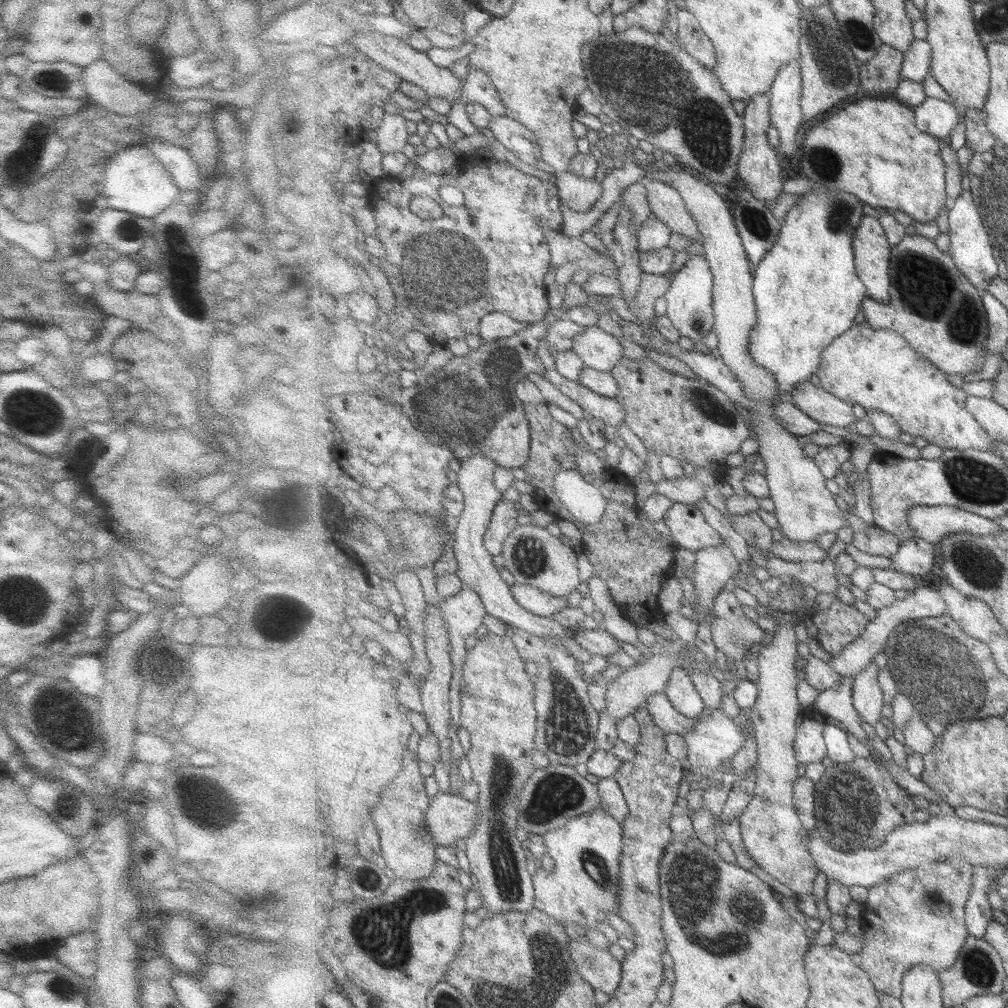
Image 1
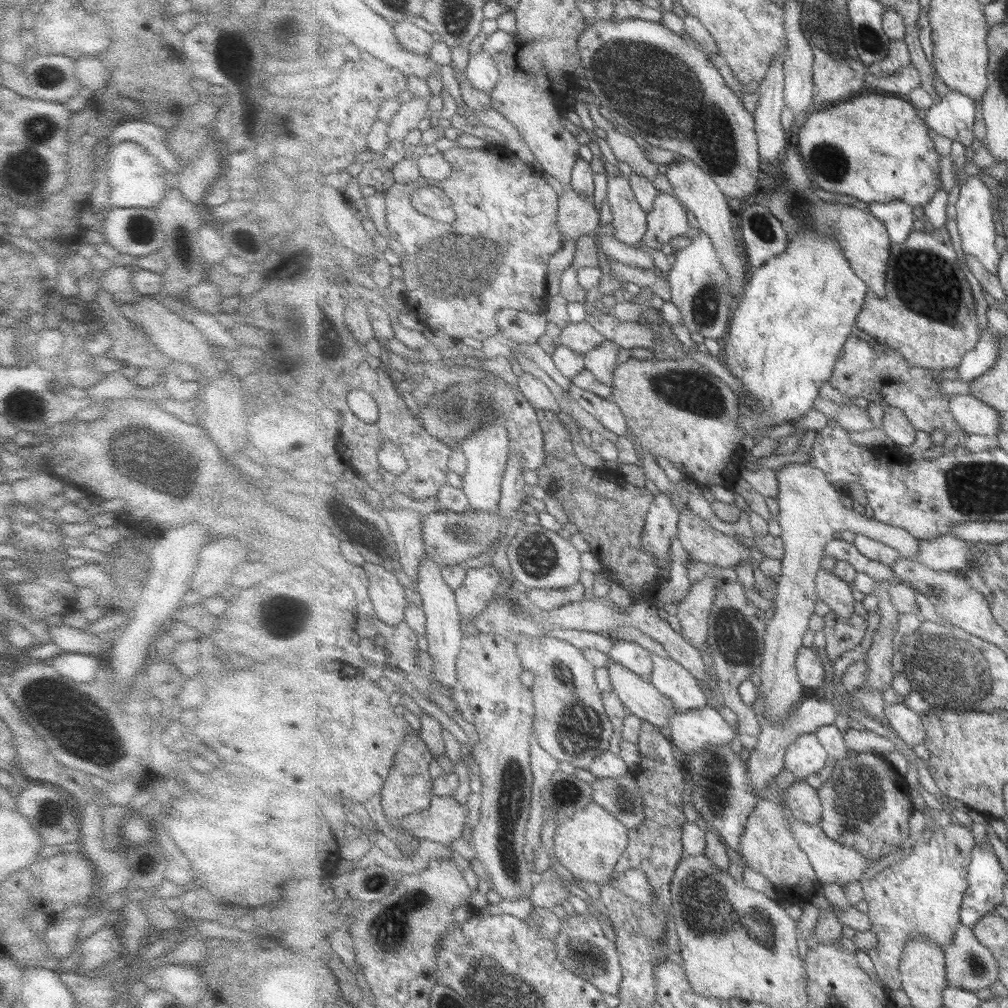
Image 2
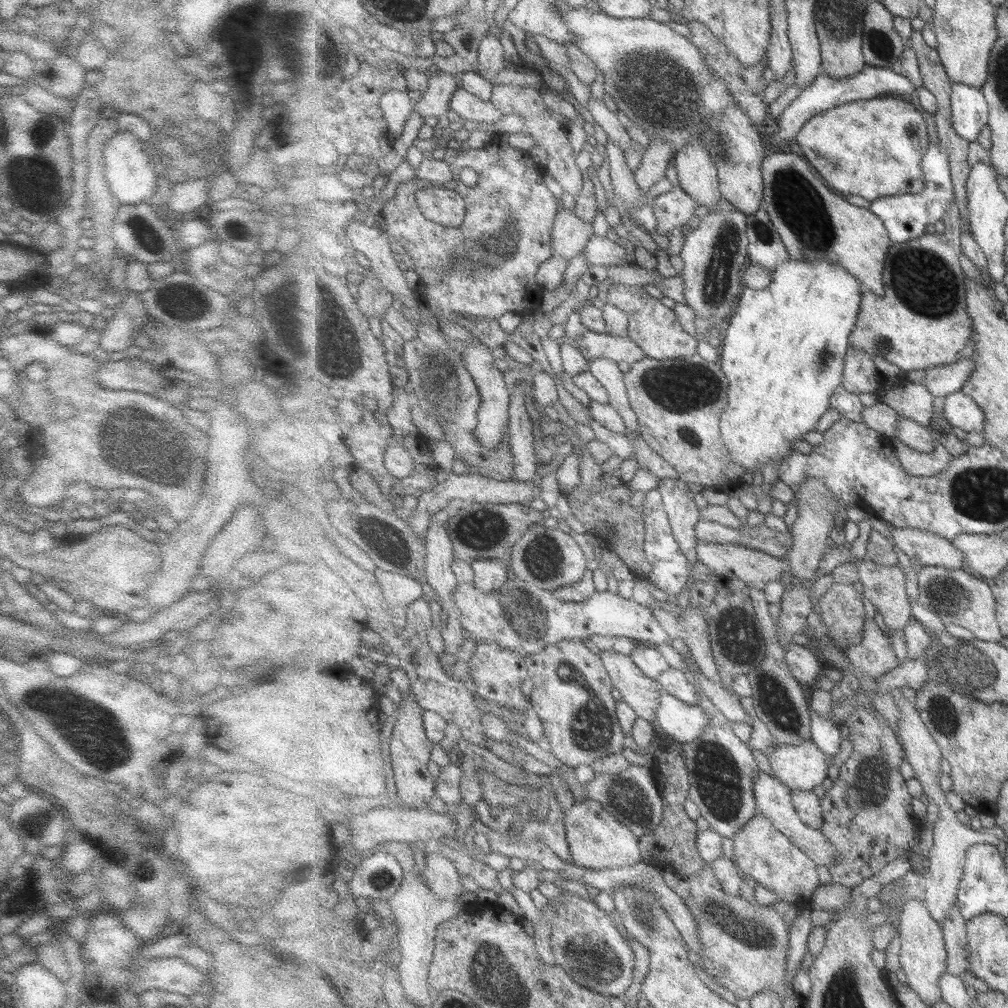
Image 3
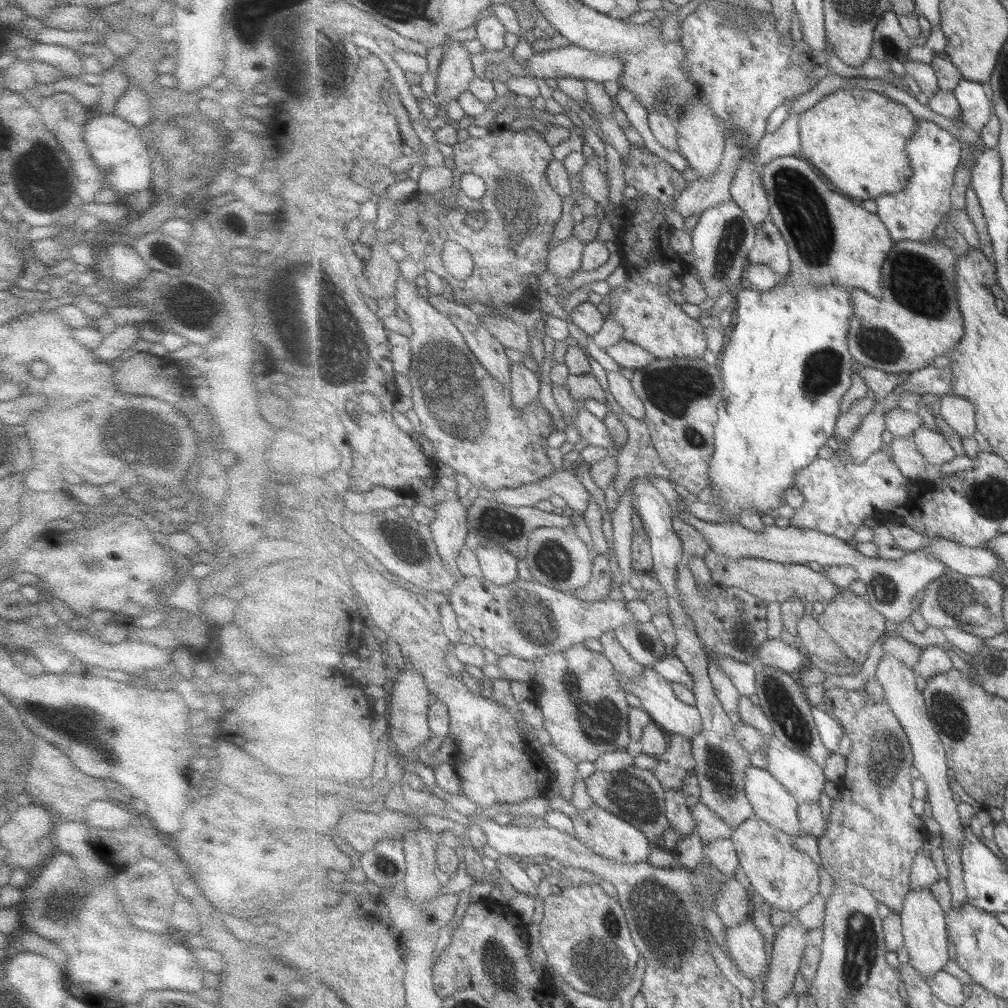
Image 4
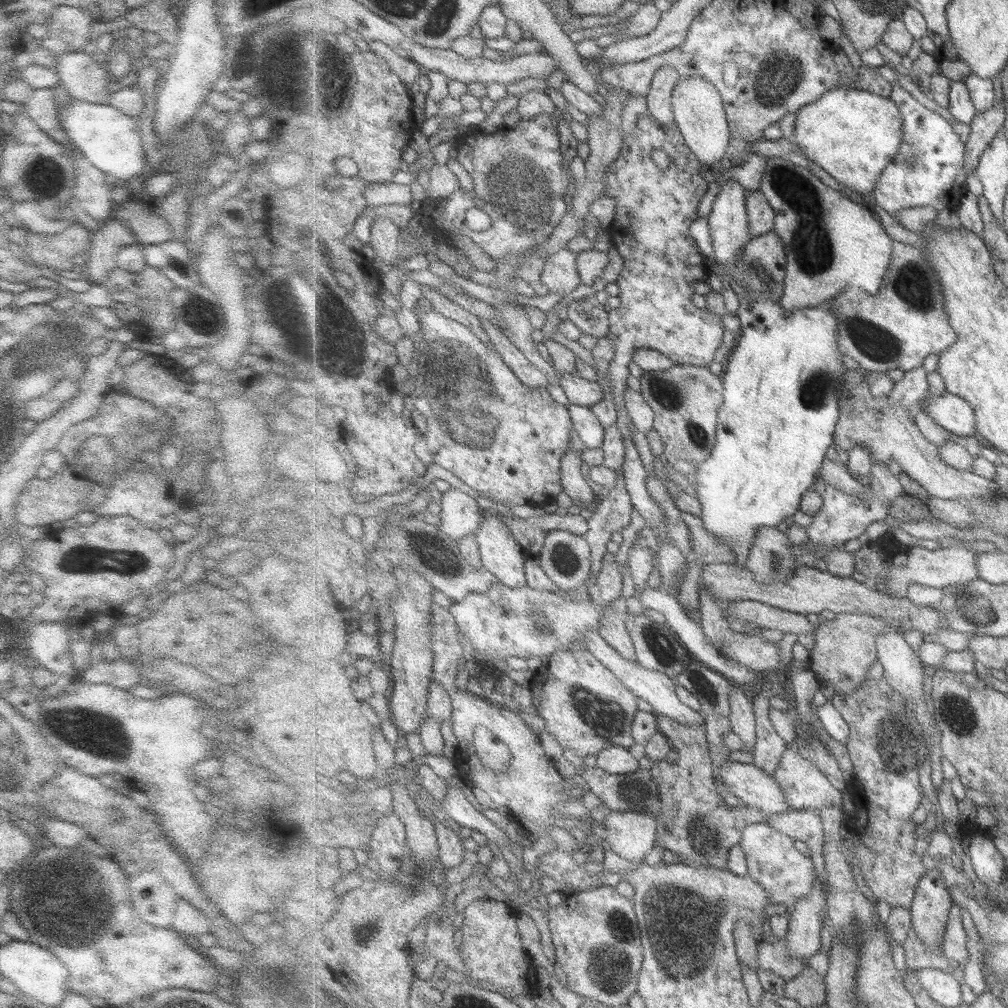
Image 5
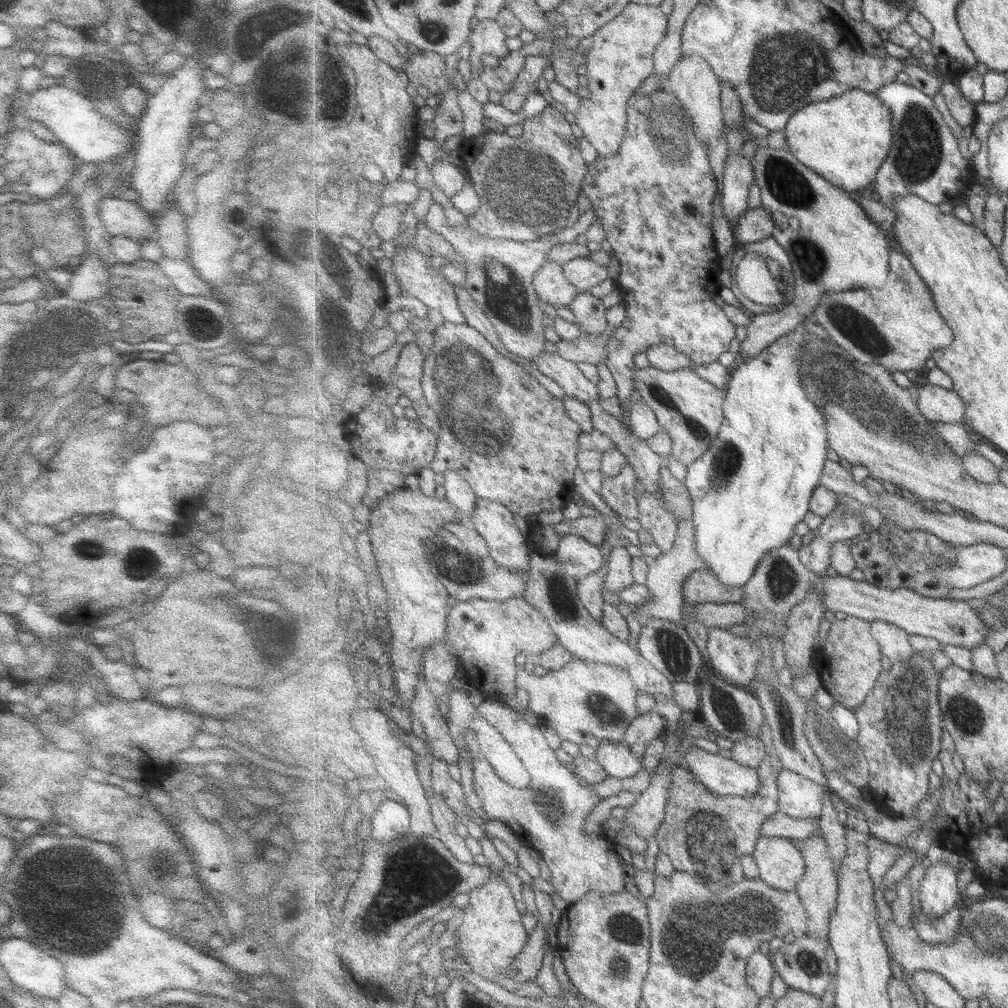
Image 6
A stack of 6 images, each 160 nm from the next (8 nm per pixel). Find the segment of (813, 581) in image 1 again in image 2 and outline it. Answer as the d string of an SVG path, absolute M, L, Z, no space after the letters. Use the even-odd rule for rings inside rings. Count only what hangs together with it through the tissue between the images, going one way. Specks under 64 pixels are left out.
M833 569L819 571L816 584L820 600L837 616L851 618L856 613L856 601L851 585L837 576Z

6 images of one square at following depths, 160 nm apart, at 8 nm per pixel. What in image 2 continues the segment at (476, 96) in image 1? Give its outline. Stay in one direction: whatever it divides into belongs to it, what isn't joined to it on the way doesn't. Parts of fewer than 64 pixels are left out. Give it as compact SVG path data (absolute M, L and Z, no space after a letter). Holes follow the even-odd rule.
M481 49L470 55L469 67L466 71L466 78L475 88L494 94L498 83L501 81L498 60L495 54Z

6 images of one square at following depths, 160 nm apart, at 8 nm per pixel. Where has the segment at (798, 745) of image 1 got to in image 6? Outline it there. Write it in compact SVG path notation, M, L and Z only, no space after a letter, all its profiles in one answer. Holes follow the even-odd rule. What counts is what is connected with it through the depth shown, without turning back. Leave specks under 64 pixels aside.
M785 768L778 776L778 791L779 810L796 819L820 818L825 796L833 794L827 785Z

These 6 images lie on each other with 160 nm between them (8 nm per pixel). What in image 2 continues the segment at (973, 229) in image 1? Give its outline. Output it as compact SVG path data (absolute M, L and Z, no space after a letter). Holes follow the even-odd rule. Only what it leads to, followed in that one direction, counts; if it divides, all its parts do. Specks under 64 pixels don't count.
M977 174L967 177L961 184L960 195L955 205L955 220L964 255L976 256L985 265L985 268L993 274L997 274L1001 263L1001 254L997 252L997 246L995 246L995 238L999 233L996 226L997 212L994 210L995 198L996 196L987 186L981 174Z

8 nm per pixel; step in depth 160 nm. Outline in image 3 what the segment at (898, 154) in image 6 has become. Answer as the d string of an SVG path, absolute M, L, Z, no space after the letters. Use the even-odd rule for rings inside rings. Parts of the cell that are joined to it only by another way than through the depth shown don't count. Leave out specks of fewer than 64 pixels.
M930 142L922 167L926 175L926 187L917 194L886 196L870 204L871 212L875 213L886 225L893 243L906 243L925 236L927 228L943 221L947 210L956 201L956 192L951 172L950 154L947 147L938 142Z

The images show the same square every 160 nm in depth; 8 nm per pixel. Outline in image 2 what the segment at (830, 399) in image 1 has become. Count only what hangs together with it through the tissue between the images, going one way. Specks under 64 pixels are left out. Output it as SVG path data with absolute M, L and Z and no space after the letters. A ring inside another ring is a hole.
M820 397L815 401L814 409L823 414L828 421L834 420L839 426L849 432L863 432L873 429L871 416L864 408L859 406L839 406L827 400L822 400Z

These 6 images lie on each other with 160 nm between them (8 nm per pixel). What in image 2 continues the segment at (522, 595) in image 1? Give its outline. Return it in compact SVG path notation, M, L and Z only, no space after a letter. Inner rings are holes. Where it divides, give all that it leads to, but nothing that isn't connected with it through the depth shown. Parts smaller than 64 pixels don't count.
M583 580L566 589L527 589L529 600L540 609L551 609L569 604L570 602L582 601L585 597Z

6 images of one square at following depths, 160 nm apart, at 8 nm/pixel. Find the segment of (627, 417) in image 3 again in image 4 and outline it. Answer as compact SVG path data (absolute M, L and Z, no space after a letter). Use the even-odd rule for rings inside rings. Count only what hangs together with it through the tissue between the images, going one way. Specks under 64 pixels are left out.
M617 371L607 372L609 392L618 405L632 418L644 421L646 416L646 405L635 392L634 385L623 374Z

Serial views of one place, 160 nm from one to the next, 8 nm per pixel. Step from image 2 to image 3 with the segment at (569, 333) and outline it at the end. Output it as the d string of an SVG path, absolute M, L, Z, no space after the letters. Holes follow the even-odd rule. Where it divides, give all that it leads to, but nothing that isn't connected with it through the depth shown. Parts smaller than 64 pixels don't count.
M588 330L574 344L590 361L605 358L632 365L646 357L643 349L629 336L615 337Z

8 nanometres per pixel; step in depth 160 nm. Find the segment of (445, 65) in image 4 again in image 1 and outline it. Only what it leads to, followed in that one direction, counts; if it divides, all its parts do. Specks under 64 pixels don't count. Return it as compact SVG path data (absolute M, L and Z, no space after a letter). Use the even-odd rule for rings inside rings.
M398 112L384 113L383 119L371 135L383 154L398 153L404 150L409 140L407 123L407 118Z

